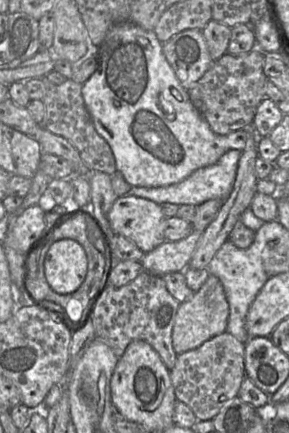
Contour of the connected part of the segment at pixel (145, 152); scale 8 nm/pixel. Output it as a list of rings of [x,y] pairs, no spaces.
[[[132,22],[119,23],[111,27],[102,44],[98,48],[93,49],[97,49],[98,68],[82,85],[82,96],[96,131],[111,147],[116,161],[116,170],[123,175],[125,180],[132,187],[160,187],[180,182],[195,170],[216,163],[226,151],[230,149],[242,151],[244,149],[246,141],[249,137],[249,131],[253,131],[252,127],[235,130],[226,135],[220,135],[213,132],[208,122],[192,104],[189,98],[188,90],[185,89],[177,79],[163,53],[162,43],[157,38],[154,30],[145,30]]]

